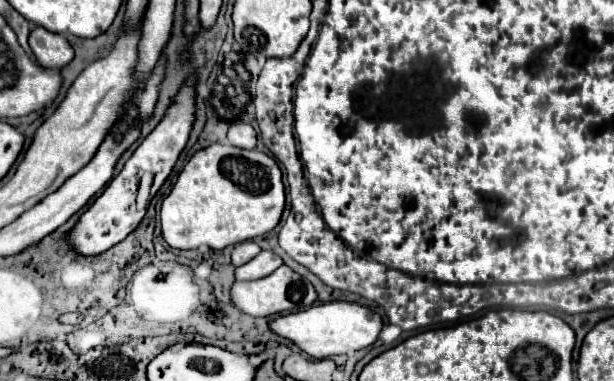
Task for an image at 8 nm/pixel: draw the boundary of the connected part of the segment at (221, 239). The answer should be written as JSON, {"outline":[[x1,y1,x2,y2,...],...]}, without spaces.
{"outline":[[212,144,208,148,198,150,188,160,170,194,164,198,160,212,162,238,178,250,192,250,200,246,224,250,226,246,234,246,270,232,282,218,284,200,286,192,282,184,282,172,272,156,258,150,234,148,230,144]]}

